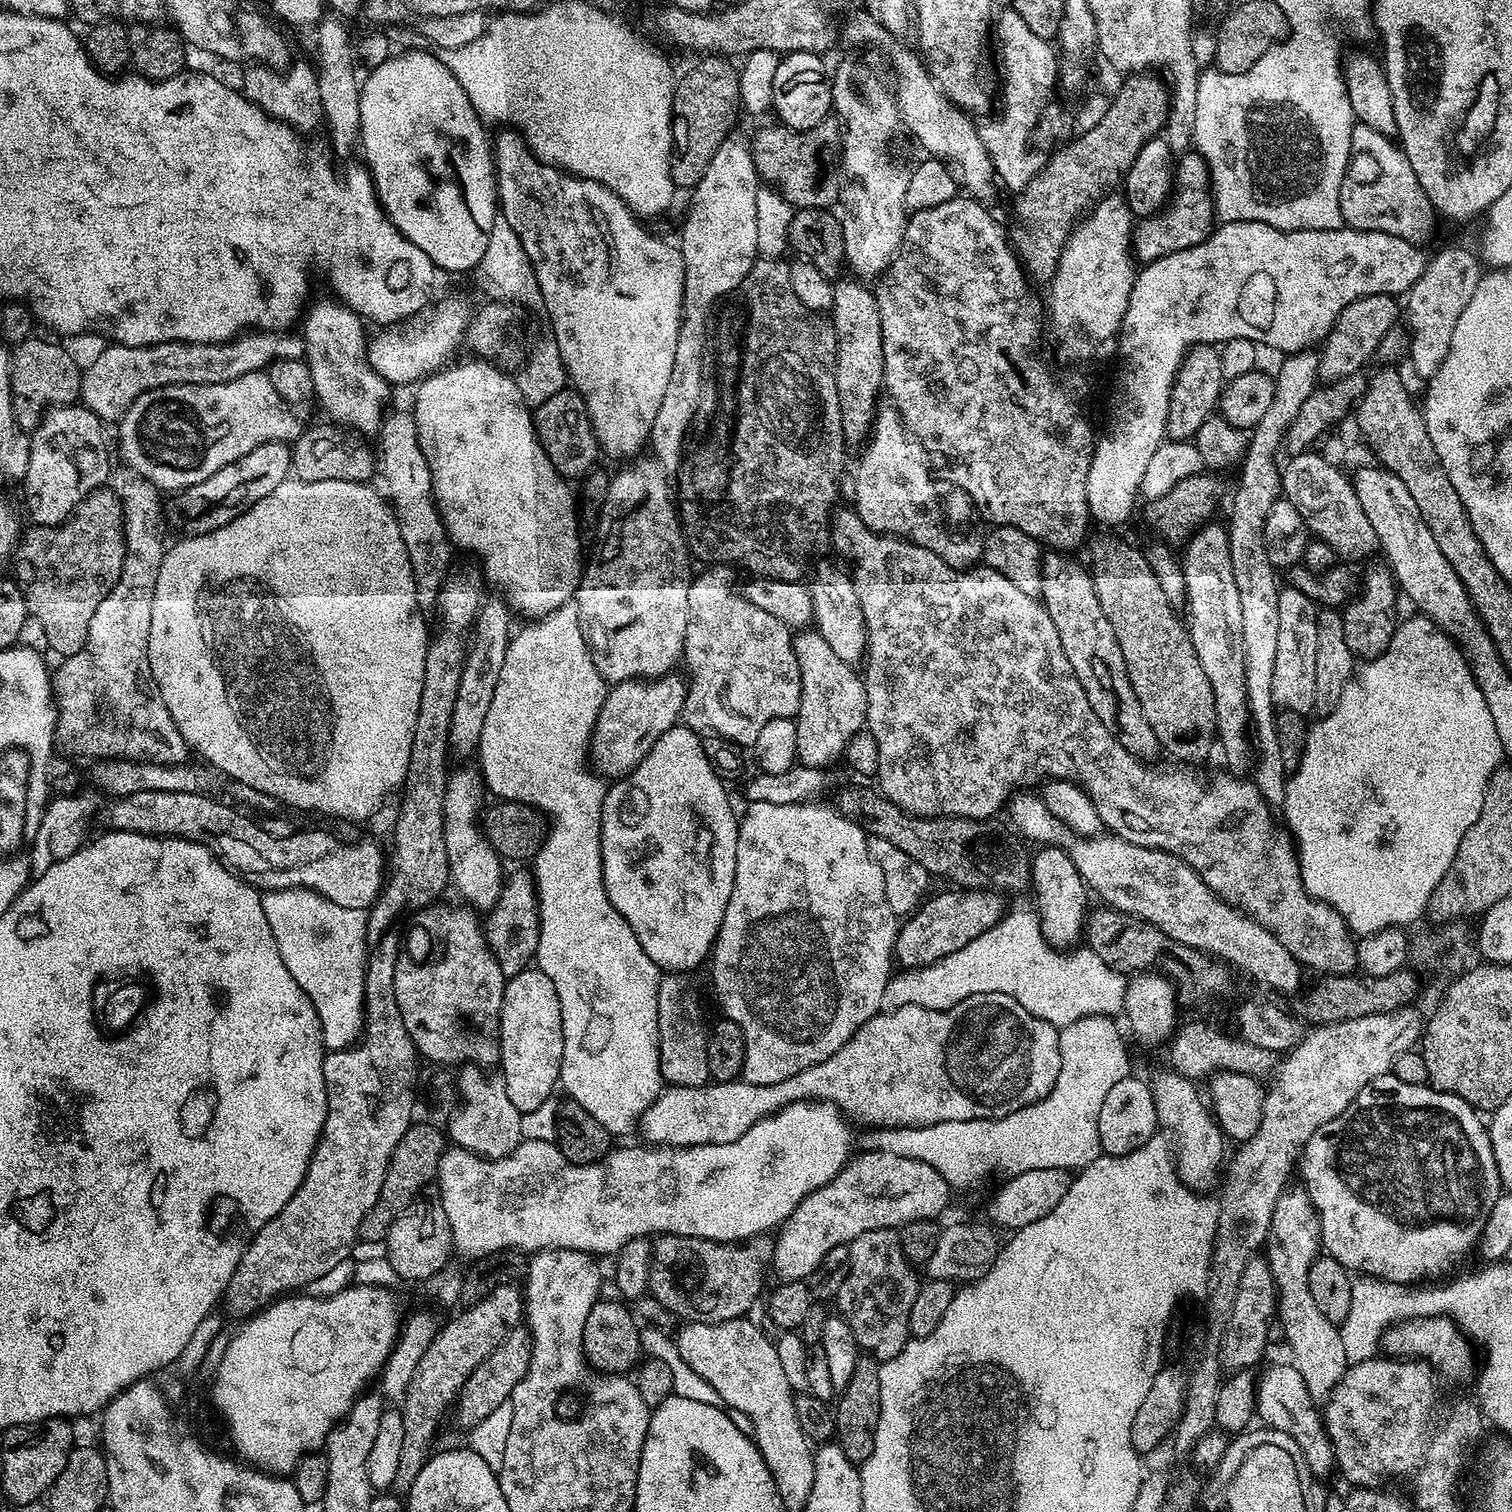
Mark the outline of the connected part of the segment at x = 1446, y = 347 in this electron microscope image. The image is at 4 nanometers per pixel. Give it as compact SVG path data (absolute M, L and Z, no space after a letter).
M1444 248L1436 257L1429 259L1424 265L1424 272L1414 282L1414 286L1406 293L1406 331L1410 337L1407 359L1412 359L1412 368L1424 382L1431 380L1438 366L1446 358L1450 350L1450 338L1454 338L1454 326L1458 326L1458 317L1474 290L1478 290L1478 282L1482 275L1482 261L1475 251L1467 252L1464 248Z

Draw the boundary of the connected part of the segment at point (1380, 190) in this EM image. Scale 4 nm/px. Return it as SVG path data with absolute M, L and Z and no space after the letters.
M1357 123L1352 129L1348 169L1340 187L1340 205L1345 225L1359 232L1381 232L1409 240L1419 245L1436 228L1438 213L1432 207L1414 166L1406 158L1404 149L1389 137Z

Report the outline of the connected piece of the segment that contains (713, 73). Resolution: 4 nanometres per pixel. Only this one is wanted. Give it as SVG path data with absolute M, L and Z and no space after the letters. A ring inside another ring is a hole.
M708 54L684 77L676 80L672 95L672 154L670 174L677 189L695 188L710 158L714 158L718 146L737 127L736 115L741 115L740 73L737 65L723 54ZM733 64L733 65L732 65Z

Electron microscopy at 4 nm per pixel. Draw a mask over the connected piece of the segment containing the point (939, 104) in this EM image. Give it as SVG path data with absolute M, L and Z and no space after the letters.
M900 48L892 56L892 68L896 71L894 95L903 127L909 128L916 135L917 142L928 151L925 153L929 157L942 160L948 165L965 193L985 198L992 192L994 173L990 156L982 146L977 125L972 125L973 119L956 108L940 91L921 57L913 54L906 48Z

